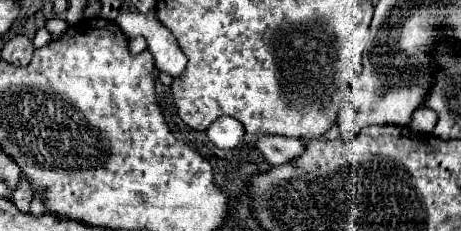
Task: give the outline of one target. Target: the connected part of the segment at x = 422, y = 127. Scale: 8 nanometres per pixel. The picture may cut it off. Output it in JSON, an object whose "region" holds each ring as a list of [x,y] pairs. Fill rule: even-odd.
{"region":[[[420,107],[412,113],[410,117],[410,125],[408,129],[414,129],[414,131],[420,131],[420,133],[432,133],[436,125],[436,113],[428,107]]]}

